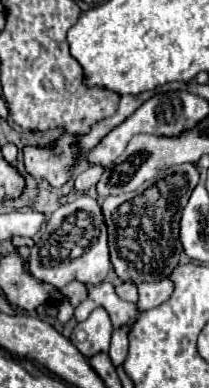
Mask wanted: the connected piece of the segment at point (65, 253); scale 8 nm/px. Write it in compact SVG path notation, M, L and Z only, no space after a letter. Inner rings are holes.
M81 194L69 200L67 204L59 206L47 218L47 222L49 222L49 242L35 244L31 248L31 256L29 256L31 274L43 282L53 284L55 288L63 288L73 280L83 282L87 286L101 284L111 270L111 260L109 260L109 246L107 246L107 224L103 220L99 200ZM81 210L91 214L91 224L87 228L77 226L77 212Z

